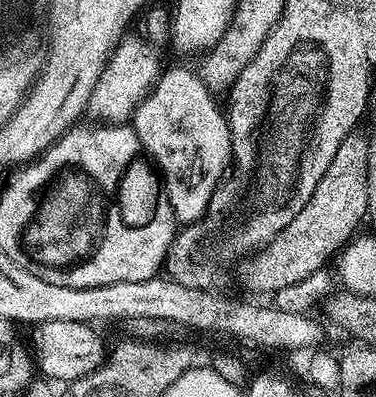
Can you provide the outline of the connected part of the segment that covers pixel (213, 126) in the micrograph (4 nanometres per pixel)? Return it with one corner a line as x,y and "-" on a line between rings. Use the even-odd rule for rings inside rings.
178,66
175,70
163,69
154,89
134,110
136,136
149,161
160,171
165,196
175,219
182,224
197,223
206,213
212,192
232,161
230,123
213,97
217,98
199,75
197,78

